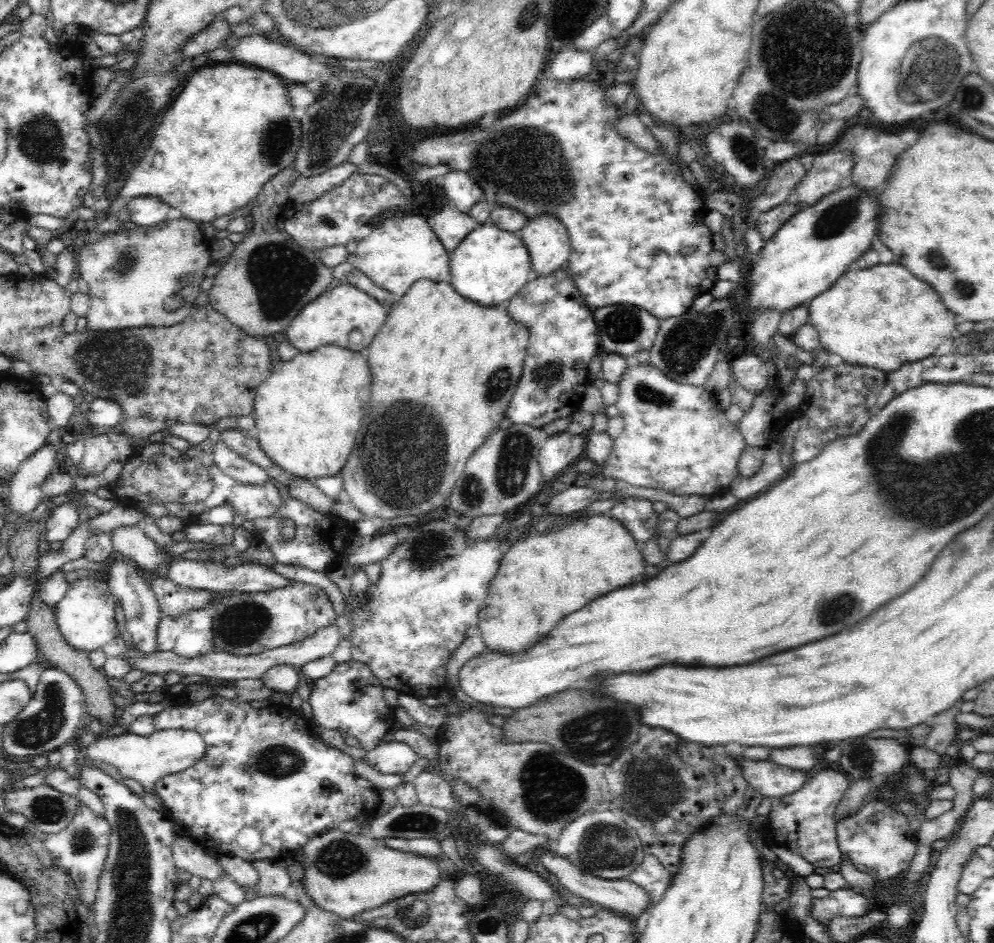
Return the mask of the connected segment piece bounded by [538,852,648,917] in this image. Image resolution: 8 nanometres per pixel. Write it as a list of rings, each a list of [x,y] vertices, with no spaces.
[[[552,852],[540,854],[538,862],[544,866],[544,870],[548,870],[552,876],[556,876],[556,880],[558,880],[562,888],[566,888],[568,894],[574,894],[576,898],[580,896],[580,898],[584,898],[588,902],[602,904],[602,908],[615,912],[626,912],[626,914],[636,917],[640,916],[641,912],[647,907],[648,895],[627,878],[622,880],[602,879],[583,871],[578,865],[560,856],[560,854],[552,854]]]

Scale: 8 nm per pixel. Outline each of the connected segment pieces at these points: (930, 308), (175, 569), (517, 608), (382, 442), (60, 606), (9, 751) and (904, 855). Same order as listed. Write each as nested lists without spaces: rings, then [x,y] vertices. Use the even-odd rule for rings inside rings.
[[[875,264],[863,269],[850,268],[836,282],[806,304],[809,324],[819,334],[822,349],[838,354],[850,365],[878,368],[882,372],[894,372],[906,362],[918,362],[932,356],[938,346],[954,332],[954,314],[940,302],[938,294],[922,280],[918,280],[908,268],[896,264]]]
[[[202,557],[198,561],[178,560],[178,562],[170,562],[167,564],[168,579],[176,584],[178,587],[185,587],[188,589],[196,590],[212,590],[213,592],[226,592],[227,590],[235,590],[237,593],[244,592],[268,592],[274,588],[282,588],[292,584],[292,580],[283,578],[275,574],[270,568],[266,566],[252,566],[244,564],[234,569],[225,569],[221,563],[209,562],[206,558]]]
[[[603,514],[574,522],[570,526],[552,532],[528,536],[524,540],[517,541],[500,558],[496,576],[490,582],[488,595],[480,612],[478,634],[484,640],[484,646],[488,651],[492,650],[504,656],[524,654],[532,646],[540,644],[538,636],[546,636],[548,632],[552,632],[552,628],[556,628],[562,622],[562,618],[584,608],[588,602],[596,600],[598,596],[645,582],[644,567],[640,546],[632,535],[628,534],[619,520]]]
[[[416,280],[396,304],[388,308],[387,318],[382,328],[368,345],[366,363],[372,374],[372,398],[366,408],[366,416],[362,422],[362,430],[358,432],[356,446],[342,468],[340,475],[343,480],[342,490],[347,492],[354,508],[368,519],[375,519],[379,524],[383,521],[404,518],[404,516],[420,516],[432,512],[438,507],[447,506],[456,481],[464,474],[466,463],[472,453],[488,440],[488,436],[498,430],[498,423],[504,420],[505,410],[510,402],[520,378],[524,351],[528,340],[527,328],[510,320],[506,306],[499,308],[482,308],[477,304],[464,300],[454,292],[450,282],[432,282]]]
[[[82,578],[69,584],[66,595],[54,607],[55,618],[61,635],[70,646],[87,653],[102,650],[106,657],[104,674],[110,678],[124,681],[126,674],[132,672],[132,665],[126,659],[132,646],[122,639],[120,630],[118,630],[116,603],[117,600],[112,597],[105,581]]]
[[[46,664],[34,698],[10,724],[1,728],[1,752],[10,756],[40,756],[44,752],[56,751],[68,738],[75,738],[77,728],[87,720],[85,702],[81,687],[68,673]]]
[[[870,798],[865,801],[860,812],[841,820],[835,830],[842,854],[850,858],[854,865],[867,866],[867,874],[876,883],[886,882],[908,870],[918,850],[915,833],[910,828],[909,820],[905,816],[893,812],[886,800],[880,798]],[[877,812],[880,812],[881,816],[876,820],[872,819]]]

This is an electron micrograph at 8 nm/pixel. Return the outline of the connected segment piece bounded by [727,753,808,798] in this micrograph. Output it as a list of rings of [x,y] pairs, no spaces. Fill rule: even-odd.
[[[727,753],[735,762],[746,784],[763,797],[781,797],[798,790],[807,779],[807,772],[792,770],[776,764],[772,759],[748,759],[742,755]]]

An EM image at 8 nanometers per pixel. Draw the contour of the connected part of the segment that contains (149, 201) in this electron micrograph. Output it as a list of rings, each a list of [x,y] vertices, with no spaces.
[[[140,196],[131,199],[126,210],[132,214],[131,222],[138,229],[148,229],[157,226],[168,219],[170,204],[153,196]]]

